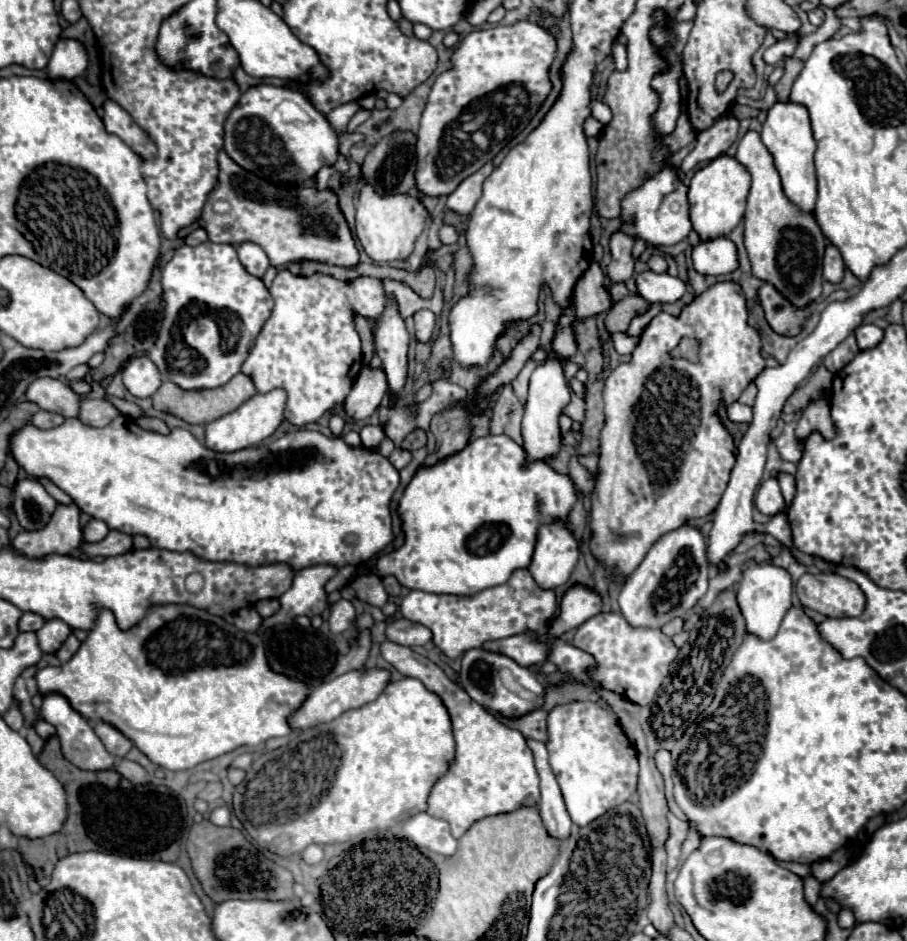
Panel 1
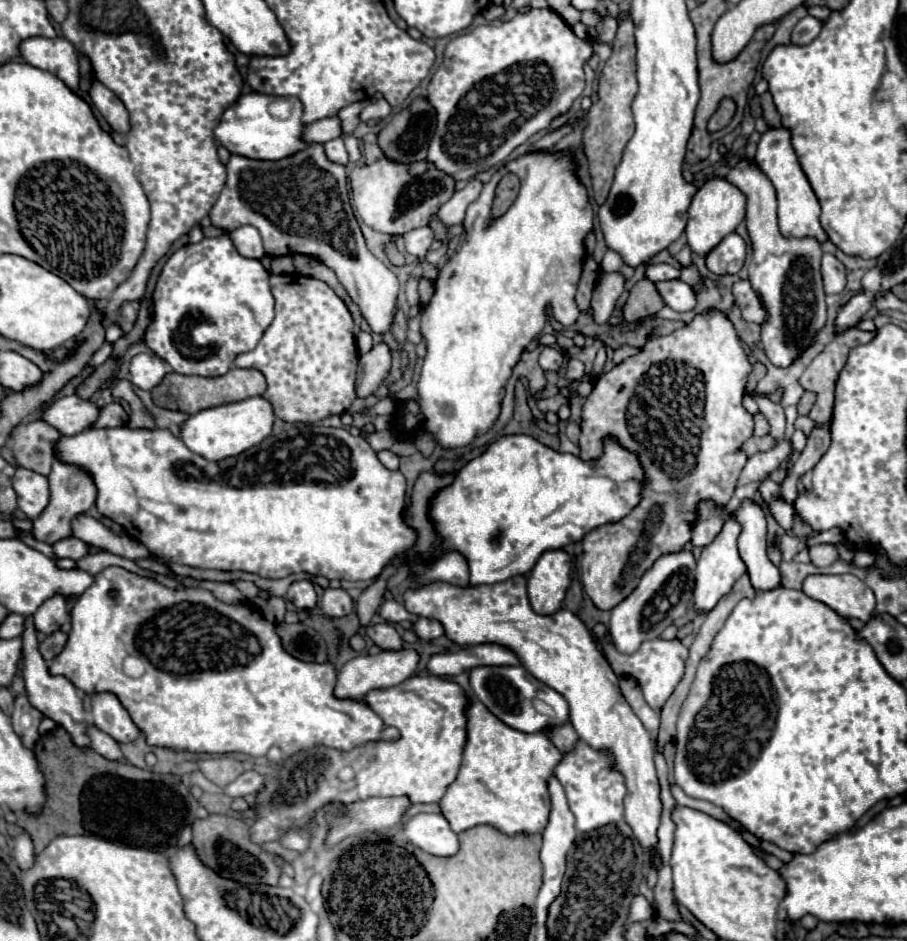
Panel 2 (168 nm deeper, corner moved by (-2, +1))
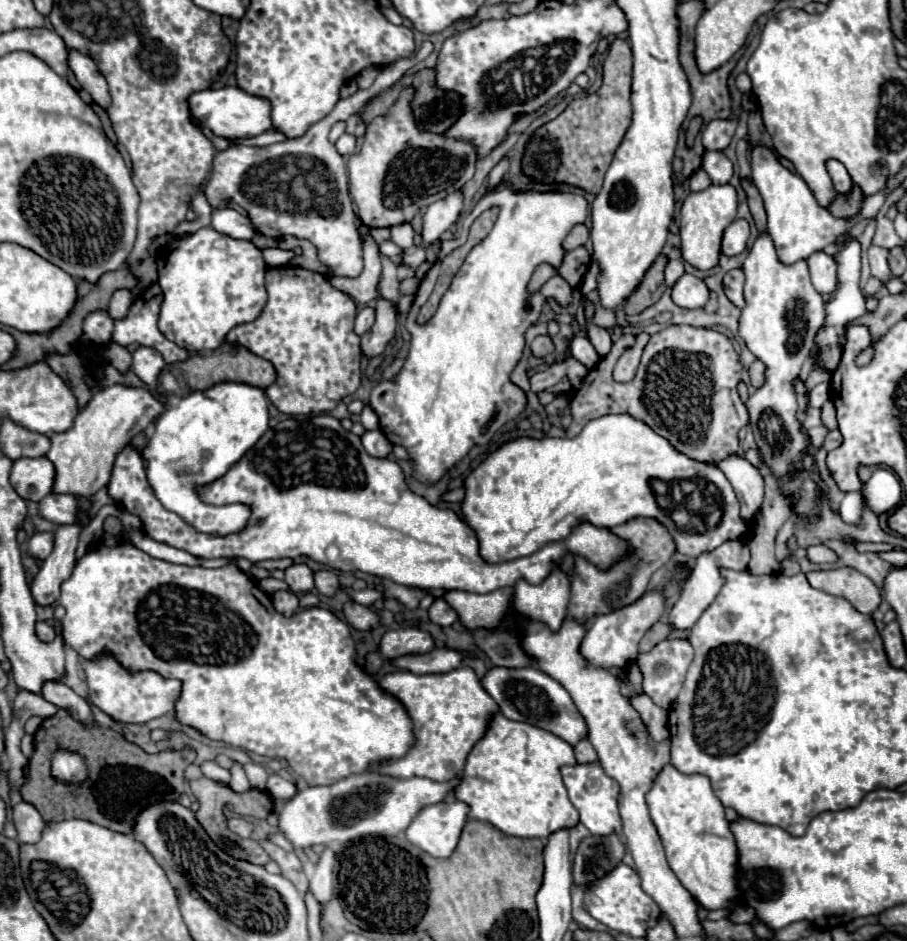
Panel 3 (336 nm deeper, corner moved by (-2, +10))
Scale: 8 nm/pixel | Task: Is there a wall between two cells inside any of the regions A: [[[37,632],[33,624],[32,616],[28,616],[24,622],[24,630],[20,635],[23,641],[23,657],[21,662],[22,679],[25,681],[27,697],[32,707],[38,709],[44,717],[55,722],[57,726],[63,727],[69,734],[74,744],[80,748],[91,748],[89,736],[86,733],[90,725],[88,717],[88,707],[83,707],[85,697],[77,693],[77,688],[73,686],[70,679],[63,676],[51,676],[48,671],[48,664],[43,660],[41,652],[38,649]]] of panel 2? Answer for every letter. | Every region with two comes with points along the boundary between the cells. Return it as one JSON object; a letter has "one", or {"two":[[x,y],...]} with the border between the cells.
{"A":"one"}

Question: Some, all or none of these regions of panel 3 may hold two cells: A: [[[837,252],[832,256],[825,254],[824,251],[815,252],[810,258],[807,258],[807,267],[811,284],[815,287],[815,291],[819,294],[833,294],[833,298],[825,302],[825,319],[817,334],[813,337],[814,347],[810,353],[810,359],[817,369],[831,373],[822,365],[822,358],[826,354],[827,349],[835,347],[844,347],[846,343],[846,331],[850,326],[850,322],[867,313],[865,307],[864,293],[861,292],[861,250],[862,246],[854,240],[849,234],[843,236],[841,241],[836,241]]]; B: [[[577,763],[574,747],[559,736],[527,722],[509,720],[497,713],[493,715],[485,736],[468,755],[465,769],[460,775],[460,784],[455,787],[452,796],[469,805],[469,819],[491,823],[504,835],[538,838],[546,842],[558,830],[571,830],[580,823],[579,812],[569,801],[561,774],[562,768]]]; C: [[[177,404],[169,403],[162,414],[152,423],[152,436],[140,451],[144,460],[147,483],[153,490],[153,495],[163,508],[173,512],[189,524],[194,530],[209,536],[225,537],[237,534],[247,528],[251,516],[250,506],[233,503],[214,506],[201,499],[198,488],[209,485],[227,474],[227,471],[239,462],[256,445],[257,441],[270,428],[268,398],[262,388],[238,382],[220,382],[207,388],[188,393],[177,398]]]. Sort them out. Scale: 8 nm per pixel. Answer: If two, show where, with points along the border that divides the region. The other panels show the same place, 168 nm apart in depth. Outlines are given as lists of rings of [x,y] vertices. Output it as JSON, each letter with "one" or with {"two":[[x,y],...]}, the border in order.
{"A":{"two":[[832,256],[836,263],[836,288],[834,291]]},"B":"one","C":"one"}

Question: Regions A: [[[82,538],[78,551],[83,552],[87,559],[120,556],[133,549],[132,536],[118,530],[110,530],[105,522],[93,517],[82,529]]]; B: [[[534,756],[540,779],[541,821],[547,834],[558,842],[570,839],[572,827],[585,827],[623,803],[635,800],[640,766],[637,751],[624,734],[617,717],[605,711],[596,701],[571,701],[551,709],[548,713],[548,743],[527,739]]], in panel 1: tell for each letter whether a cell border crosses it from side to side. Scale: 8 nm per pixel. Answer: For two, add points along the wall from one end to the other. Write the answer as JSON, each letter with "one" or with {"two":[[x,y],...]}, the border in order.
{"A":{"two":[[110,530],[99,541],[83,541]]},"B":{"two":[[546,743],[547,761],[550,765],[550,770],[559,786],[568,816],[574,825]]}}

